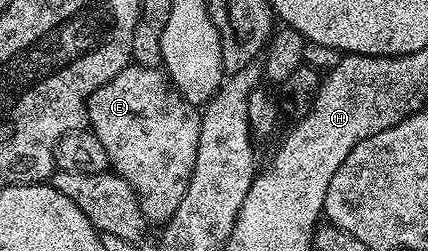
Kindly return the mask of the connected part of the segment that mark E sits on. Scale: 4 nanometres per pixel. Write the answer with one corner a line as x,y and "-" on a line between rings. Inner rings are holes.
130,63
105,86
101,86
87,99
87,124
90,131
105,146
108,165
129,182
137,194
143,215
152,225
162,226
181,206
185,190
189,190
189,178
193,178
193,168
197,162
197,142
201,138
200,109
189,103
175,90
166,71
162,67
150,68

